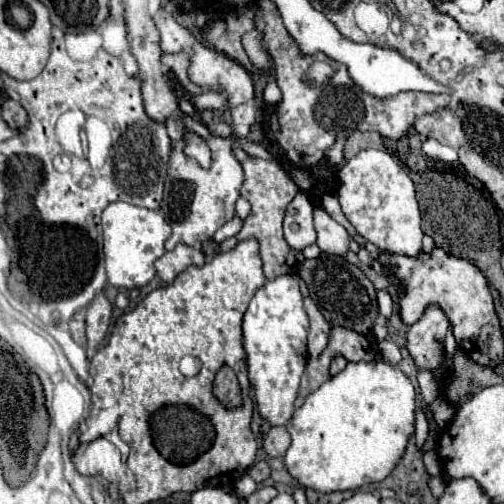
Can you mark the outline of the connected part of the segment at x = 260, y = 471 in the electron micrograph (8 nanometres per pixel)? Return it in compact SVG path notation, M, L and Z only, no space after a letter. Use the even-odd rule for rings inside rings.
M256 461L246 473L248 473L256 483L260 483L260 481L264 481L264 479L270 477L270 467L268 467L266 461Z

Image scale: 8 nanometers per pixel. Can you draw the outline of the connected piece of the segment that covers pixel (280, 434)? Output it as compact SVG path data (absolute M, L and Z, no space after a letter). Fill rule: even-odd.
M272 427L264 439L264 451L270 457L282 457L290 447L290 433L286 427Z

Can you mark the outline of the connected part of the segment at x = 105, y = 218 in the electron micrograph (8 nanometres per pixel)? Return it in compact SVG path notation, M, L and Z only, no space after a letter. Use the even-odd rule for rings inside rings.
M116 201L102 213L102 229L108 283L124 289L146 285L156 275L154 263L164 255L164 241L170 235L170 225L166 223L164 215L154 209Z

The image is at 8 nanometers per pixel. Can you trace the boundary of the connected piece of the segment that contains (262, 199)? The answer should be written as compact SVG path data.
M250 157L248 161L242 163L242 167L244 167L242 197L250 203L252 211L244 219L240 233L236 233L234 237L220 243L220 251L226 253L226 251L234 249L236 243L240 243L240 241L256 239L258 245L260 245L260 259L262 259L262 269L264 269L266 279L272 279L272 277L278 277L278 275L284 275L284 273L294 273L296 271L296 251L292 251L288 247L288 243L284 241L282 221L284 221L284 213L286 213L288 203L298 193L298 187L294 185L294 181L286 175L286 171L278 163Z

